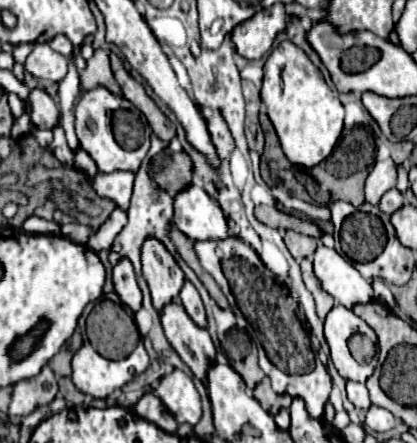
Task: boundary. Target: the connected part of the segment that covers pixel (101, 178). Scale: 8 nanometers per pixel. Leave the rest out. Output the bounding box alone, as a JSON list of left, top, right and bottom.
[92,171,134,209]

